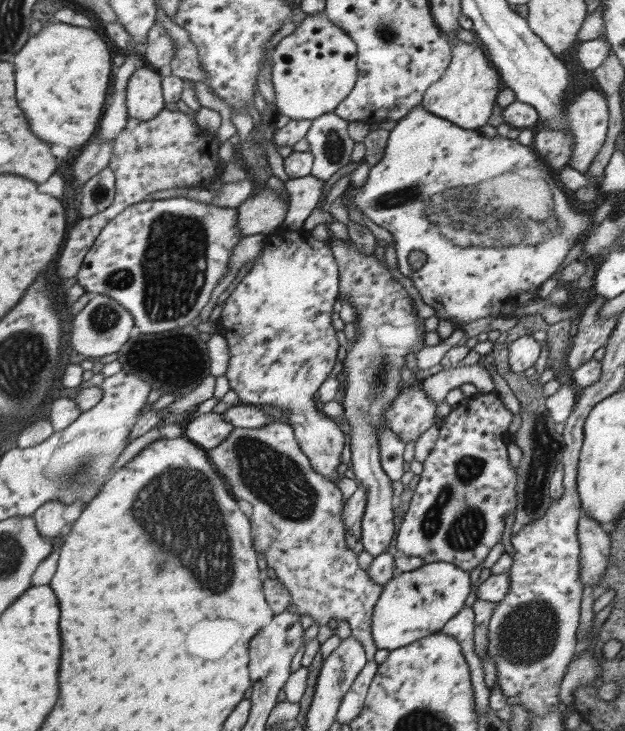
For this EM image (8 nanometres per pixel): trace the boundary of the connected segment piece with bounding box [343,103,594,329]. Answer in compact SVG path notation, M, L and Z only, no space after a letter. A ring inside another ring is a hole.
M422 103L397 123L390 131L382 160L370 167L362 188L350 184L350 190L343 194L343 205L348 208L352 202L363 216L393 235L400 272L412 278L424 304L438 310L439 320L452 321L458 329L478 318L511 318L518 306L539 297L540 286L558 272L574 241L588 230L594 214L578 212L558 181L557 172L532 147L520 145L518 139L500 135L486 138L479 130L456 127L428 112ZM412 252L426 256L420 268L410 265Z

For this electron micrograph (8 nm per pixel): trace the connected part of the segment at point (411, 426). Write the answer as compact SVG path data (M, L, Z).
M402 380L404 390L389 404L385 412L387 428L405 443L415 442L430 426L435 424L436 405L422 390L422 381L407 386Z

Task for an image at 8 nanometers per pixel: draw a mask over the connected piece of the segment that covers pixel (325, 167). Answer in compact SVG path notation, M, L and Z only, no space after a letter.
M334 111L312 121L305 137L313 157L312 178L327 182L340 168L351 164L355 142L348 134L348 126L349 122Z

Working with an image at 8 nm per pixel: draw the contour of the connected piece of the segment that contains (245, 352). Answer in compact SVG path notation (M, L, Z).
M281 227L273 234L269 234L264 240L263 250L260 253L260 258L252 264L252 268L248 270L248 273L238 284L236 288L230 292L230 296L225 301L224 308L219 310L216 317L219 322L219 328L223 337L228 343L229 359L226 378L228 378L228 384L231 390L237 395L239 400L246 405L259 405L262 406L274 406L278 410L288 410L284 412L288 423L294 430L295 439L298 441L302 452L310 459L310 464L315 468L316 472L324 475L328 480L338 483L338 476L336 474L336 468L340 462L340 456L342 450L344 450L343 432L336 424L335 420L331 417L327 417L322 411L316 409L316 402L314 402L314 395L320 388L320 385L329 377L331 373L336 372L339 368L339 362L336 358L338 356L338 338L336 337L336 328L332 325L332 309L339 298L339 268L336 265L336 260L332 256L332 250L330 250L329 242L317 240L306 230L290 231Z

